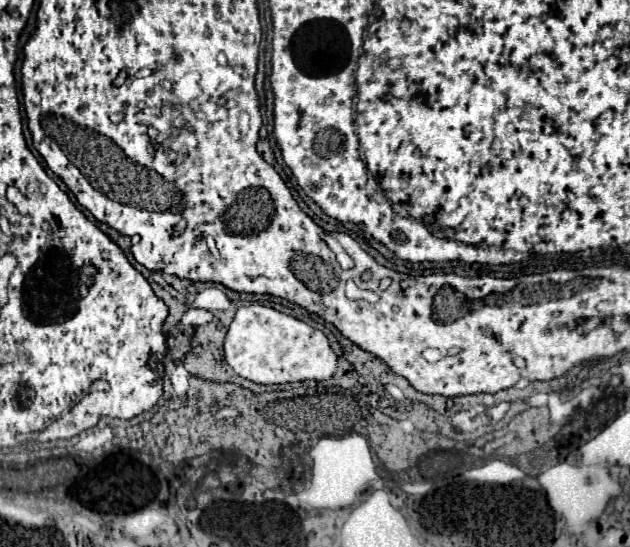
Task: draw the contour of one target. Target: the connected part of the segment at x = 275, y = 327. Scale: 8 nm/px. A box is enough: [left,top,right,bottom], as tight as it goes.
[224,304,336,384]

